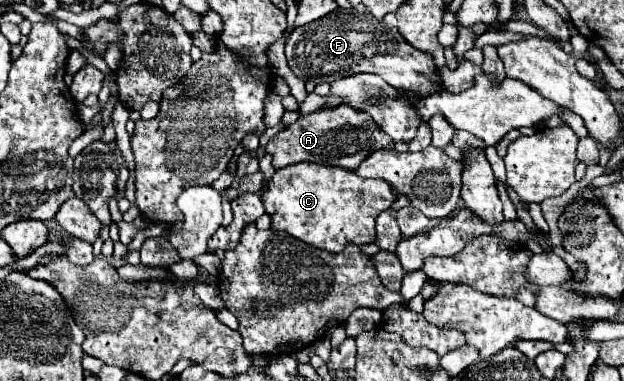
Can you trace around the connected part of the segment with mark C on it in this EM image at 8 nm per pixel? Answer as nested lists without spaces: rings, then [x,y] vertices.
[[[301,162],[289,168],[275,170],[275,174],[269,180],[267,192],[261,194],[263,204],[267,214],[271,216],[271,228],[273,230],[283,230],[305,244],[311,244],[315,248],[327,250],[327,252],[341,252],[345,244],[367,244],[375,242],[377,232],[375,232],[375,218],[379,212],[387,210],[393,206],[397,200],[393,188],[385,184],[385,180],[365,180],[363,176],[357,176],[357,172],[349,172],[347,168],[329,168],[329,166],[319,166],[319,164],[309,164]]]

